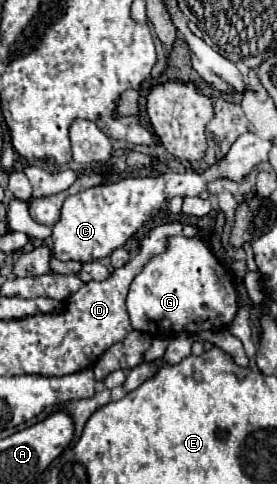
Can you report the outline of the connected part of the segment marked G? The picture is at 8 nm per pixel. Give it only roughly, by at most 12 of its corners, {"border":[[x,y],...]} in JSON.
{"border":[[173,236],[127,294],[151,336],[215,330],[239,310],[201,238]]}

